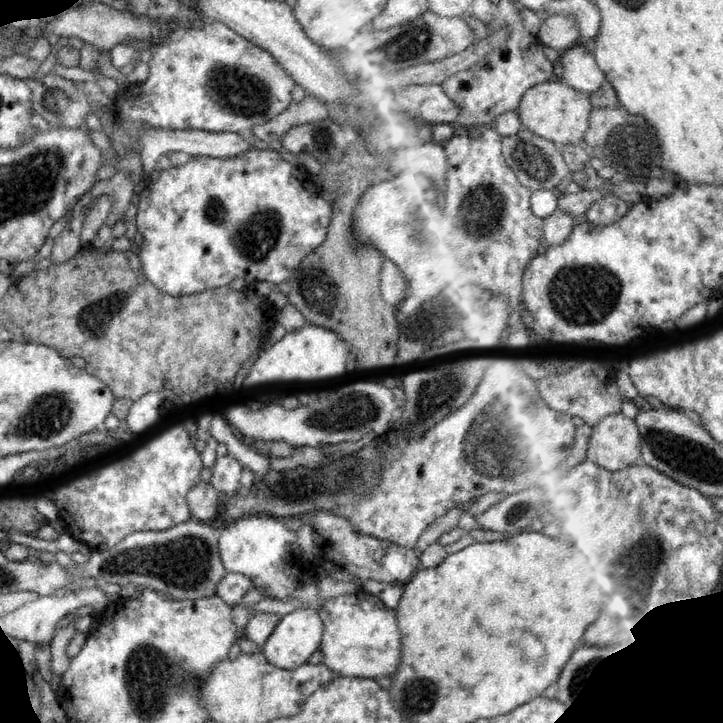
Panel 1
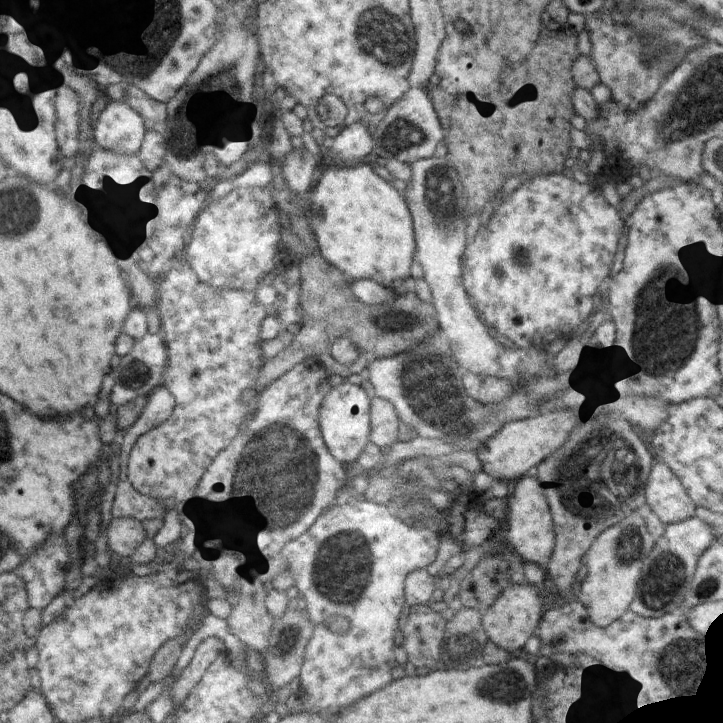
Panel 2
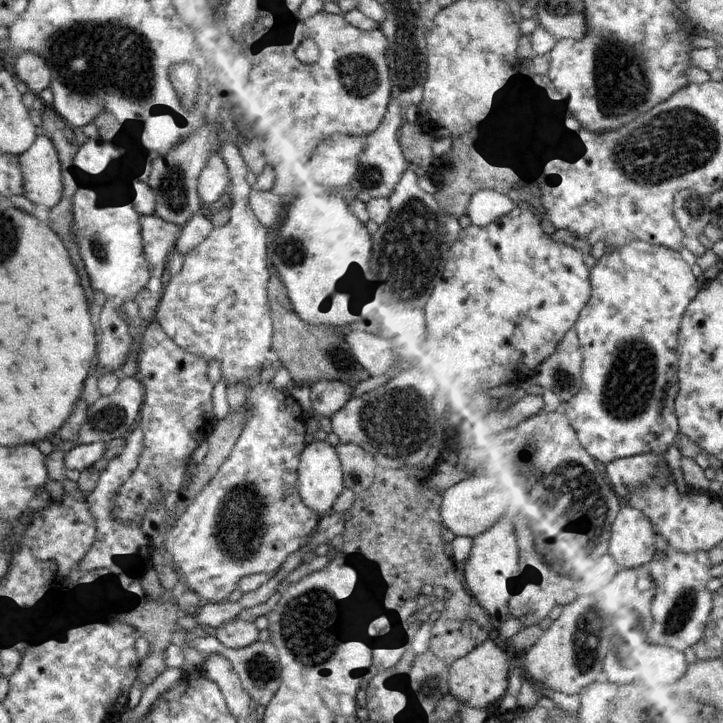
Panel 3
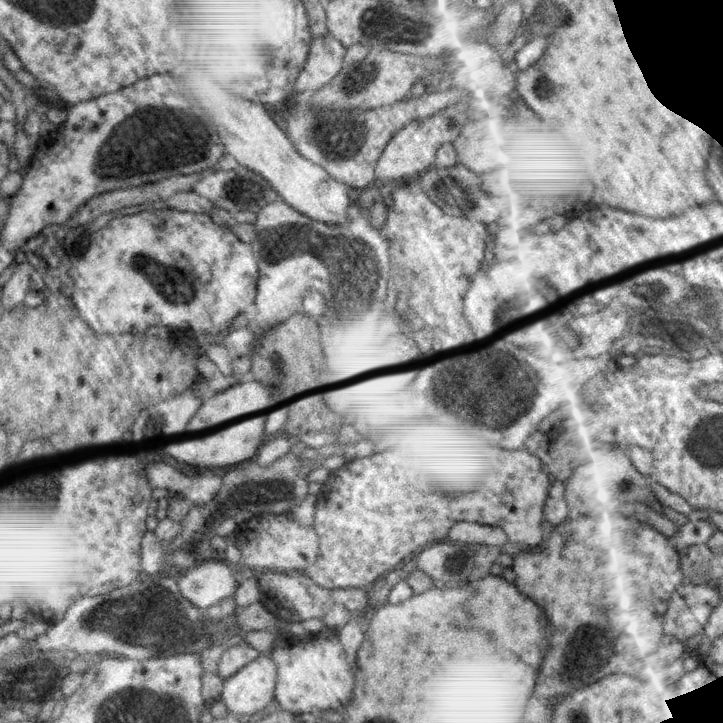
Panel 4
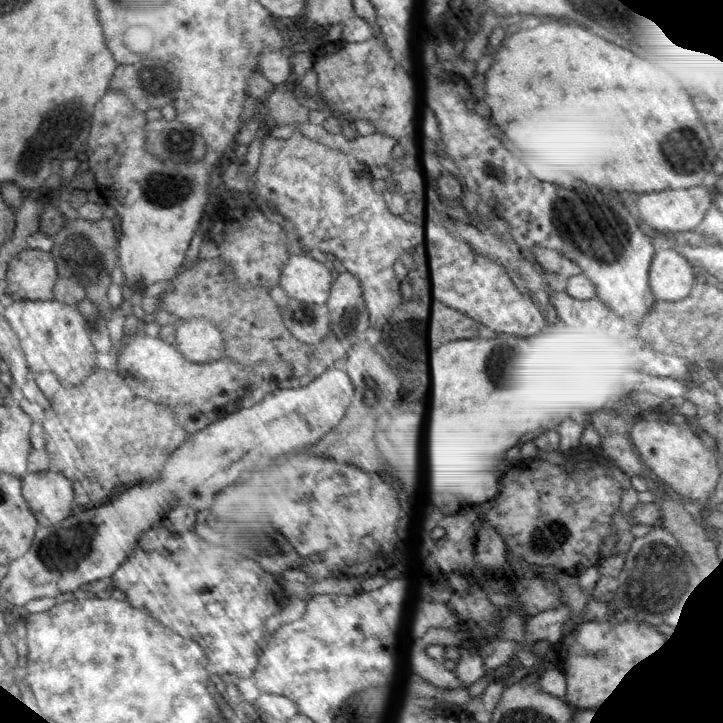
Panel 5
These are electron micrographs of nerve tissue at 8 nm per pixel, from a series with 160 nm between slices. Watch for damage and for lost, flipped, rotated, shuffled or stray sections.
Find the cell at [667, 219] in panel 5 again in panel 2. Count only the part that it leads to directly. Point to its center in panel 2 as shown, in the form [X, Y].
[68, 108]

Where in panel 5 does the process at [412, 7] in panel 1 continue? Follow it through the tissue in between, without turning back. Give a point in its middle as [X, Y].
[48, 497]

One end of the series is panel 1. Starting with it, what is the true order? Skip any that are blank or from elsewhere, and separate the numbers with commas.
1, 4, 2, 3, 5

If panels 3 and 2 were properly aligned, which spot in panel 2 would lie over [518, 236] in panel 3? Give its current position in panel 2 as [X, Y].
[554, 196]

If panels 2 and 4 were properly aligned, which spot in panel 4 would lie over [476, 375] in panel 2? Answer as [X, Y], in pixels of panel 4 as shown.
[299, 282]

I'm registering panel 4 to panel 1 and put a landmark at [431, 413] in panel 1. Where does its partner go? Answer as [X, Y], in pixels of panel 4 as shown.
[381, 460]

